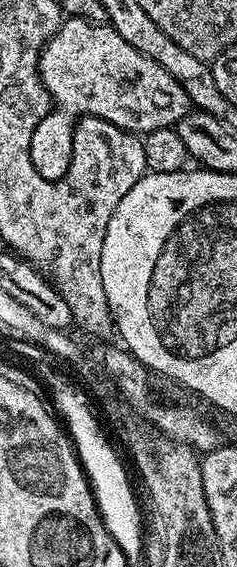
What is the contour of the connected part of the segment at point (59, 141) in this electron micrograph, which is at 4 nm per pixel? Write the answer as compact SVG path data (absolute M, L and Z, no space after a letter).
M71 16L63 19L53 38L42 48L38 59L38 73L46 93L50 95L52 107L44 119L32 130L30 157L36 174L45 180L57 180L64 175L70 165L70 141L74 139L74 125L83 116L99 116L126 132L145 134L161 128L173 128L192 111L184 86L164 70L156 66L148 54L140 54L136 46L128 46L124 38L109 24L89 24L84 18Z

